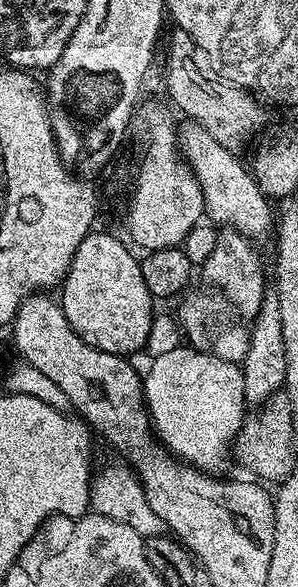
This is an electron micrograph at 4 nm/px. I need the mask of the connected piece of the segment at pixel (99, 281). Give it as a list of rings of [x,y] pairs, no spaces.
[[[92,231],[76,247],[66,280],[60,286],[60,304],[72,331],[84,343],[129,358],[134,355],[130,353],[145,347],[154,329],[156,301],[144,283],[141,260],[130,254],[131,246],[110,233],[98,232]]]

